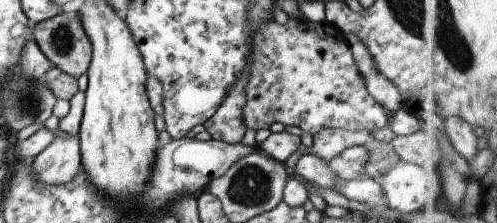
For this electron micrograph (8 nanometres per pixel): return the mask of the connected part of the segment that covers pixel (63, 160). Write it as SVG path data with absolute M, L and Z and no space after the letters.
M78 134L56 137L41 154L32 159L33 172L44 184L68 184L81 170L81 148Z

